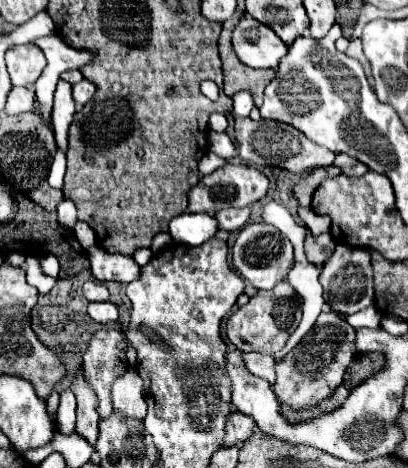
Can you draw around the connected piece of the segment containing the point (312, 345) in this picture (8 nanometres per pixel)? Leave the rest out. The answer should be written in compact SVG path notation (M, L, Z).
M324 310L308 336L304 336L304 340L276 364L276 382L272 386L274 394L278 396L280 404L290 408L316 406L324 402L336 390L336 386L342 384L344 372L354 354L354 328L348 326L348 322L336 312Z

